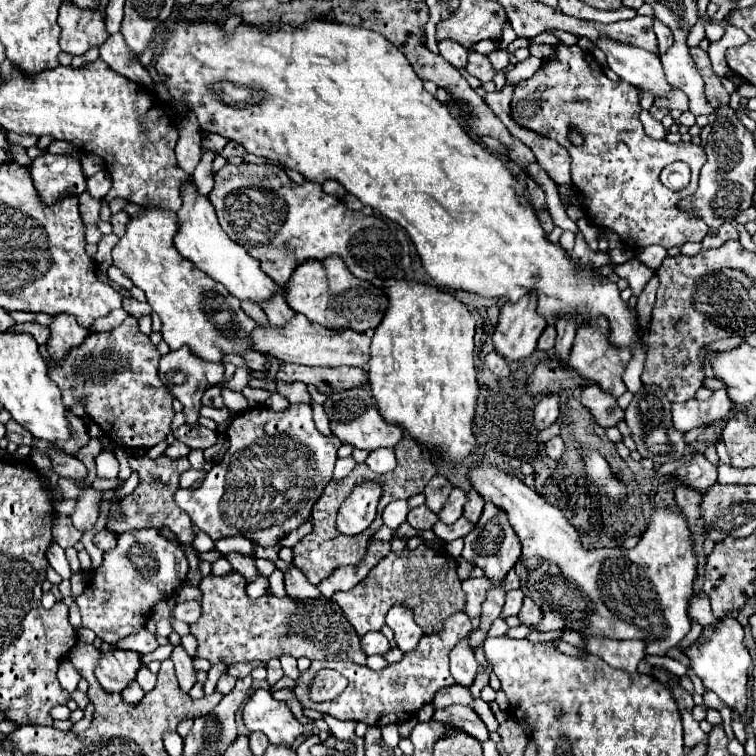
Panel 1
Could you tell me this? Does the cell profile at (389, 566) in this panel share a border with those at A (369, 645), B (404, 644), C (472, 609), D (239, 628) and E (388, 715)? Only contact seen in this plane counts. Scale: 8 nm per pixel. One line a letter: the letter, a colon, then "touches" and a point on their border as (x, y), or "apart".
A: touches (369, 632)
B: touches (409, 609)
C: touches (464, 596)
D: touches (345, 617)
E: touches (442, 623)

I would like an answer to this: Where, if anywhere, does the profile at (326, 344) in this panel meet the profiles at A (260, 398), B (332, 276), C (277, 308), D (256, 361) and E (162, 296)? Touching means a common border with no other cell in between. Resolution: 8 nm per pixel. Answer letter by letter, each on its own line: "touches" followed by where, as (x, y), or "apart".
A: apart
B: touches (327, 326)
C: touches (282, 325)
D: touches (259, 353)
E: touches (248, 337)

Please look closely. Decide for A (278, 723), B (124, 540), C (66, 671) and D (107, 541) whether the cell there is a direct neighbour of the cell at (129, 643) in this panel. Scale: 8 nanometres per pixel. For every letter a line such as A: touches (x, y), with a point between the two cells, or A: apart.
A: apart
B: touches (128, 635)
C: apart
D: apart

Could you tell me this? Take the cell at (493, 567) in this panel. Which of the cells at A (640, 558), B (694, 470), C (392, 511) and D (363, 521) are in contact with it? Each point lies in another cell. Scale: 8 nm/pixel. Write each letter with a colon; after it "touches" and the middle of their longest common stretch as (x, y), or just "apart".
A: touches (510, 526)
B: apart
C: apart
D: apart

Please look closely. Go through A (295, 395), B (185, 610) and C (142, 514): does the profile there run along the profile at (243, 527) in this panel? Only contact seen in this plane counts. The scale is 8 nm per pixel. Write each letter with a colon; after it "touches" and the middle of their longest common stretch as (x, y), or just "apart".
A: touches (300, 402)
B: apart
C: touches (180, 507)

